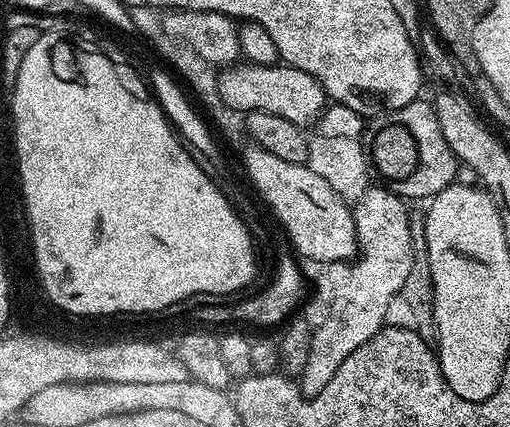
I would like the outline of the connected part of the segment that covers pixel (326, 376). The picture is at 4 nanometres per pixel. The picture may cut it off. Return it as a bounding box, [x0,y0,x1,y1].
[298,184,413,398]

